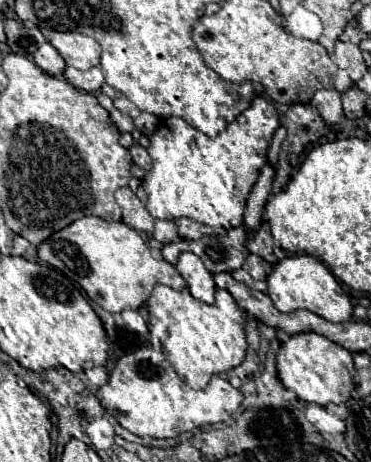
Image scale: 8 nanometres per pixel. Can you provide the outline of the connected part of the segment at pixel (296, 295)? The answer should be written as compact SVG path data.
M309 254L287 256L279 260L267 276L267 294L279 312L293 312L305 308L329 322L347 322L353 314L353 306L345 290L333 278L327 266Z

